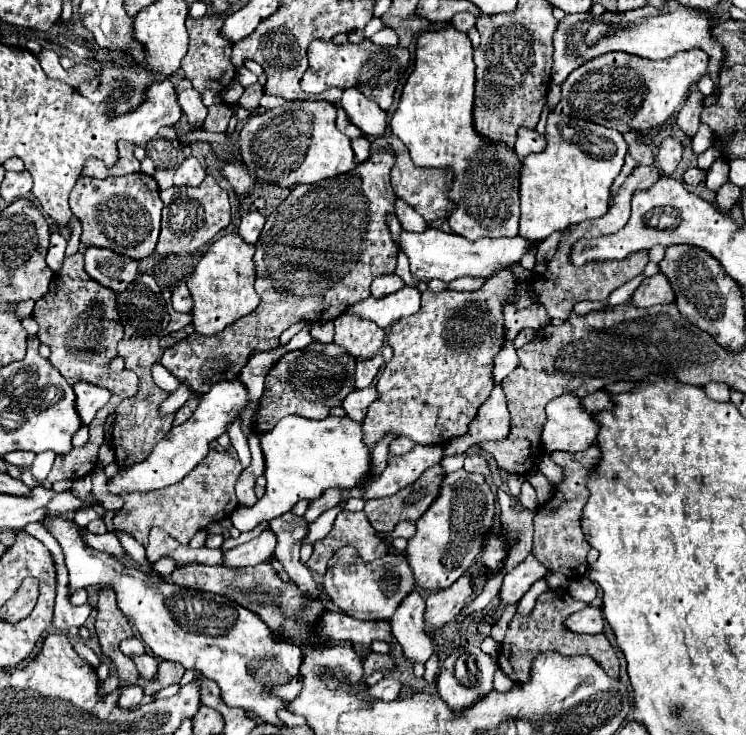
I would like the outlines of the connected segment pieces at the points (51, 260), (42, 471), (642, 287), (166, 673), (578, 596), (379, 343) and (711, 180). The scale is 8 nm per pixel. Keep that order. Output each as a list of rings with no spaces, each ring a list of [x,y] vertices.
[[[53,232],[51,234],[51,246],[49,246],[49,252],[47,252],[47,264],[53,272],[59,272],[61,270],[61,264],[65,260],[65,246],[67,246],[67,240]]]
[[[41,452],[35,456],[35,462],[31,466],[31,474],[37,478],[37,480],[45,480],[51,466],[53,466],[53,460],[55,460],[55,452]]]
[[[655,274],[651,278],[645,278],[637,286],[629,304],[637,306],[637,308],[649,308],[655,304],[671,304],[673,300],[675,300],[675,296],[669,286],[669,280],[663,278],[663,274]]]
[[[163,660],[163,662],[159,664],[159,670],[157,670],[155,680],[145,682],[145,684],[143,684],[143,690],[145,690],[145,694],[155,694],[157,690],[161,690],[161,688],[165,688],[165,686],[169,686],[169,684],[177,684],[183,674],[185,674],[185,668],[183,668],[183,666],[179,666],[179,664],[175,664],[175,662]]]
[[[573,578],[567,582],[567,592],[575,598],[575,600],[581,600],[585,604],[591,604],[597,596],[597,590],[595,586],[587,580],[587,578]]]
[[[343,314],[335,318],[333,324],[335,324],[335,344],[343,346],[357,360],[367,360],[375,356],[385,344],[385,330],[367,318]]]
[[[717,158],[711,168],[707,170],[707,178],[705,178],[705,184],[709,190],[717,192],[725,182],[729,180],[729,164],[725,158]]]

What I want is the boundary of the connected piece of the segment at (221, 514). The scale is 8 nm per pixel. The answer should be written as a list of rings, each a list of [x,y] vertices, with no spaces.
[[[211,450],[207,454],[207,462],[200,462],[179,484],[143,494],[123,494],[125,506],[117,512],[113,524],[115,528],[127,530],[143,546],[147,544],[147,536],[153,526],[167,530],[177,542],[189,544],[197,530],[203,530],[211,522],[229,518],[235,512],[235,482],[241,472],[243,468],[239,460],[227,458],[227,452]]]

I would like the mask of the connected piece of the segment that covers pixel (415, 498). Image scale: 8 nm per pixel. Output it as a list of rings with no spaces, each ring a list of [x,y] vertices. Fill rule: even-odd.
[[[437,464],[421,474],[413,486],[407,486],[399,490],[393,496],[379,498],[379,500],[367,500],[363,512],[367,514],[367,520],[377,532],[391,532],[397,522],[419,520],[427,508],[435,502],[441,490],[445,470]]]

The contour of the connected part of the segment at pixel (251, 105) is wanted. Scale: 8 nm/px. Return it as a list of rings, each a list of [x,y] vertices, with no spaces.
[[[253,84],[251,88],[245,88],[243,96],[235,104],[245,108],[245,110],[249,110],[249,112],[253,112],[253,110],[257,110],[261,96],[263,96],[263,86],[261,84]]]

